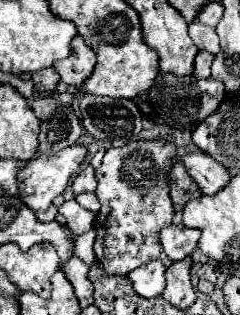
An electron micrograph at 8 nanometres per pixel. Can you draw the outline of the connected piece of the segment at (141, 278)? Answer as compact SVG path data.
M157 259L157 261L149 261L149 263L137 267L127 277L131 279L137 295L151 299L151 297L159 297L165 289L165 275L163 273L165 273L165 265Z

